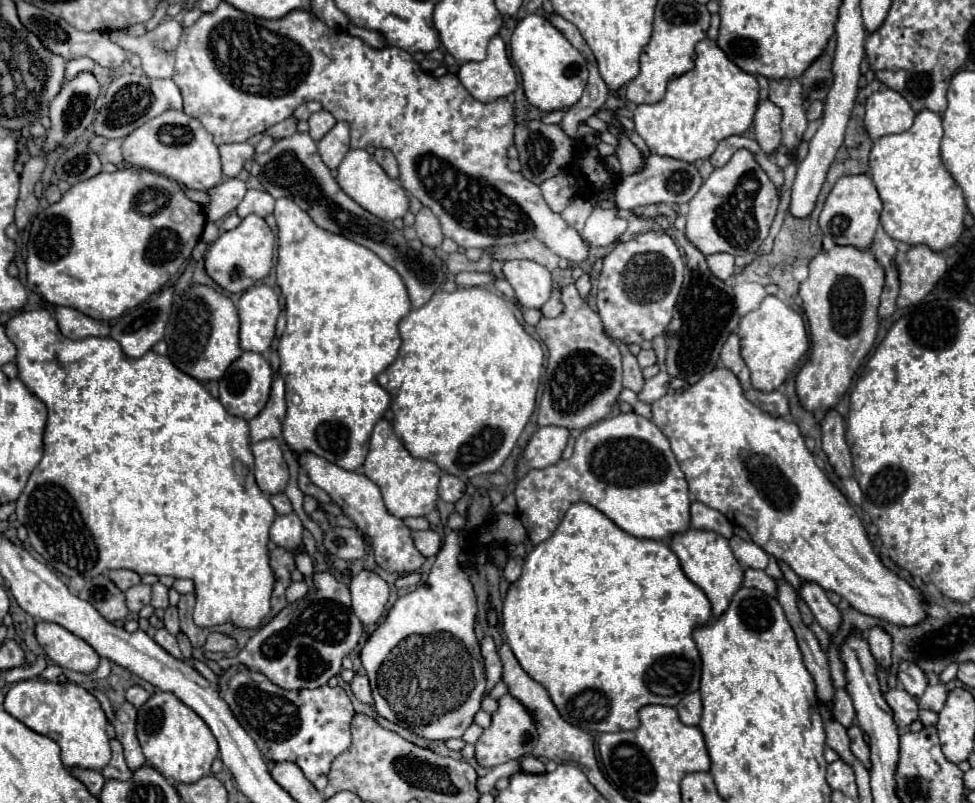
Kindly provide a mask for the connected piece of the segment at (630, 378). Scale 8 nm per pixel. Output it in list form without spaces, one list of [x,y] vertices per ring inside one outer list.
[[[615,340],[615,344],[619,346],[621,354],[623,354],[623,386],[633,390],[633,392],[641,392],[643,388],[643,376],[641,376],[641,368],[637,364],[637,358],[629,352],[629,346]]]

